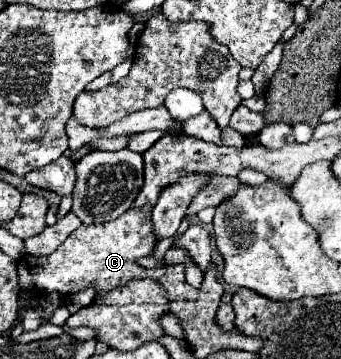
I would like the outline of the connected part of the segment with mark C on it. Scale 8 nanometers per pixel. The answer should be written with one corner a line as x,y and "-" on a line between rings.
151,205
131,207
123,215
119,215
119,219
107,223
81,225
51,255
43,257
25,255
17,263
21,291
37,291
41,295
59,293
63,301
69,301
75,293
87,287
95,287
95,295
101,295
113,291
119,285
129,283
131,279
143,279
143,277
161,279
163,277
161,269
151,271
137,263
137,259
151,255
153,247
159,241
159,237
153,231
151,213
153,213

